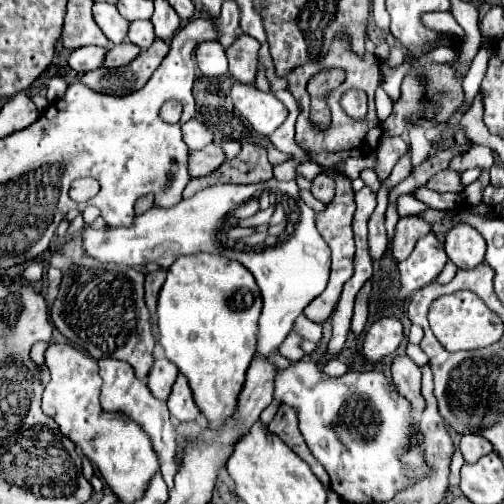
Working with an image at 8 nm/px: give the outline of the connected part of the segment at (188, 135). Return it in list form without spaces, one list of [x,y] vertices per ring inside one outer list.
[[[189,120],[181,126],[181,132],[183,132],[183,140],[185,144],[189,146],[189,150],[201,150],[203,146],[211,144],[213,142],[213,136],[211,132],[199,122],[199,120]]]

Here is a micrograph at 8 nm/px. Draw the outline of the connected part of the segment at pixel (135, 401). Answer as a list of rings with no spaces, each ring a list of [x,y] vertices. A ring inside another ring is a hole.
[[[99,360],[99,374],[101,374],[101,378],[103,378],[103,388],[101,388],[101,406],[103,406],[103,410],[105,412],[123,412],[123,414],[127,414],[131,420],[135,420],[147,434],[149,434],[149,440],[151,440],[151,444],[153,444],[153,450],[157,452],[157,458],[159,458],[159,464],[161,464],[161,474],[163,474],[163,480],[165,480],[165,484],[169,486],[169,490],[171,490],[171,486],[173,486],[173,478],[175,478],[175,474],[179,472],[179,462],[177,462],[177,458],[175,458],[175,452],[177,452],[177,434],[175,434],[175,426],[171,424],[171,420],[169,420],[169,410],[167,410],[167,404],[163,402],[163,400],[157,400],[149,390],[147,390],[147,384],[143,382],[143,380],[139,380],[139,378],[135,378],[135,372],[133,372],[133,368],[127,364],[127,362],[121,362],[121,360]]]

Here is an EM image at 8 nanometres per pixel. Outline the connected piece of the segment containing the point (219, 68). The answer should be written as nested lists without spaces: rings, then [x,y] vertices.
[[[201,42],[195,48],[195,58],[203,76],[217,78],[217,76],[227,74],[225,48],[219,42]]]

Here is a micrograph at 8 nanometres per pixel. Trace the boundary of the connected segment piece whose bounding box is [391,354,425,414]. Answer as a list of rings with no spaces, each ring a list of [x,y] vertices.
[[[405,354],[397,356],[391,366],[393,384],[397,390],[411,402],[415,414],[421,414],[425,410],[425,400],[421,396],[421,370],[413,364]]]

